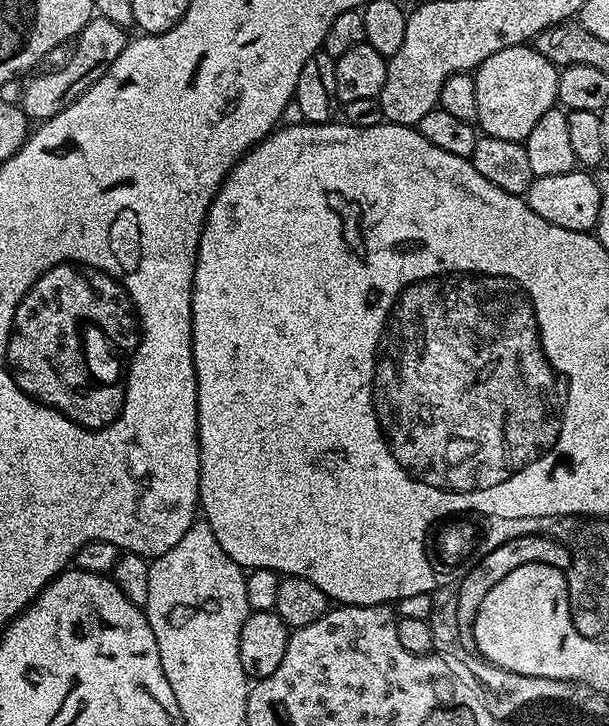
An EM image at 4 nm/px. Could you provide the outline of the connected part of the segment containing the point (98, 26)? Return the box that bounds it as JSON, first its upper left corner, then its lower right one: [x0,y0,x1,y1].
[18,15,129,122]

